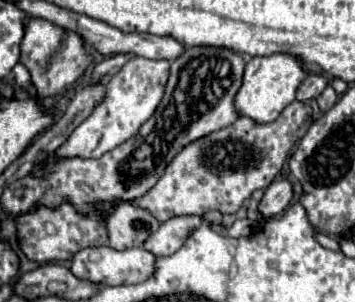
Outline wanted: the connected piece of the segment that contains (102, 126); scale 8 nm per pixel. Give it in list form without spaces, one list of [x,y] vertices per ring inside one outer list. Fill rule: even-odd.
[[[140,56],[128,60],[126,66],[108,82],[108,92],[104,102],[94,108],[94,112],[70,134],[70,138],[52,156],[48,156],[48,160],[68,158],[68,156],[96,158],[124,144],[130,136],[138,132],[138,128],[152,116],[152,112],[160,104],[168,76],[170,76],[168,60],[148,60]]]

